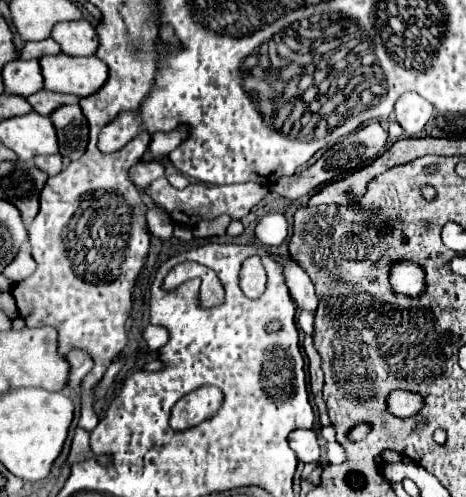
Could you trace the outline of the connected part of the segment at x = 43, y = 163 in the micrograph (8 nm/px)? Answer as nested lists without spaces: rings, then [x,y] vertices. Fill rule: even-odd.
[[[57,154],[57,156],[37,156],[37,158],[33,158],[33,162],[35,162],[35,166],[41,170],[41,172],[45,172],[47,176],[53,176],[53,174],[57,174],[57,172],[61,172],[61,156]]]

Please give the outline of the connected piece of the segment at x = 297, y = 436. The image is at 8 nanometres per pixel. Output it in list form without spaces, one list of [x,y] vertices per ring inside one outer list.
[[[293,430],[289,434],[289,446],[295,450],[301,462],[319,462],[321,446],[315,430]]]

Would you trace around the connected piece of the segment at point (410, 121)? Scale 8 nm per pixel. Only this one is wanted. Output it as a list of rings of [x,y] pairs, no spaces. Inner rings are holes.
[[[407,92],[397,100],[395,114],[397,114],[397,122],[407,134],[417,134],[431,118],[433,104],[429,104],[425,98],[417,96],[415,92]]]

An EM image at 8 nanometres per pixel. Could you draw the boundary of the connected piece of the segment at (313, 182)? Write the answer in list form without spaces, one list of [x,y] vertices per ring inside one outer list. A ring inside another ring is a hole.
[[[371,122],[371,124],[367,124],[367,126],[359,128],[359,130],[355,130],[353,134],[341,138],[335,146],[327,148],[327,150],[323,152],[323,156],[321,156],[313,166],[301,170],[299,174],[295,174],[295,176],[291,176],[291,178],[281,178],[279,182],[275,182],[275,192],[277,192],[279,196],[283,196],[283,198],[299,200],[299,198],[307,196],[309,192],[313,192],[317,186],[327,184],[327,182],[331,182],[331,180],[341,180],[341,178],[343,178],[345,174],[349,174],[351,170],[355,172],[355,170],[363,168],[365,164],[369,164],[369,162],[371,162],[373,158],[377,158],[377,156],[381,154],[381,150],[387,146],[387,140],[389,140],[389,136],[387,136],[387,132],[381,128],[381,124],[379,124],[379,122],[375,122],[375,124]]]

